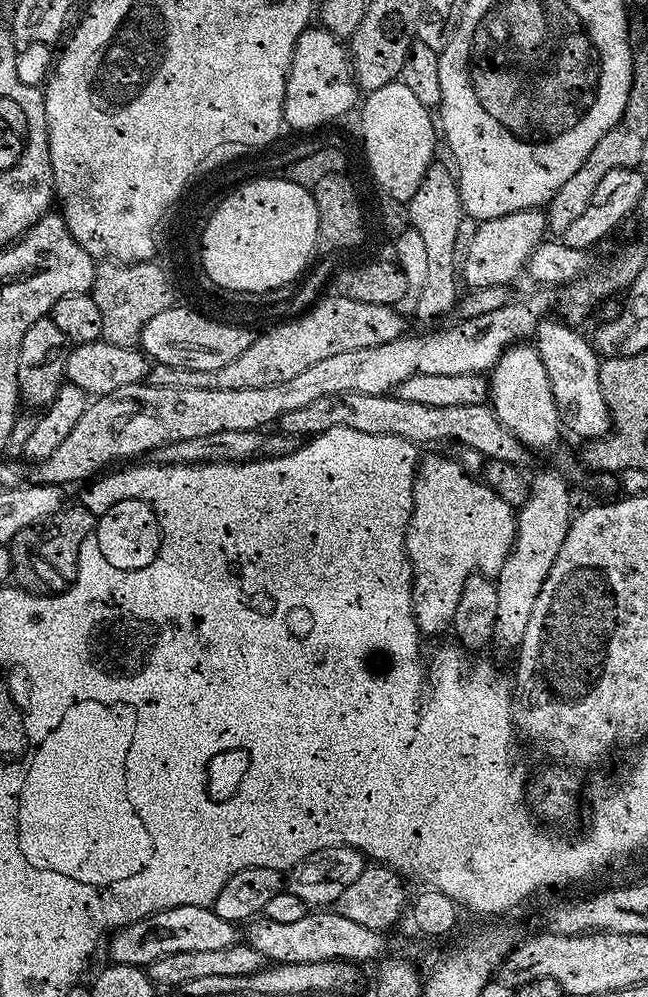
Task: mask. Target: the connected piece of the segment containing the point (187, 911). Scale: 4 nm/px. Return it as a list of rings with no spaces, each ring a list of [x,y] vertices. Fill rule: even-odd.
[[[174,906],[161,912],[150,914],[141,920],[135,920],[124,928],[115,929],[107,937],[108,960],[113,964],[135,964],[147,966],[166,954],[183,954],[189,950],[219,950],[237,943],[237,925],[218,918],[211,907]]]

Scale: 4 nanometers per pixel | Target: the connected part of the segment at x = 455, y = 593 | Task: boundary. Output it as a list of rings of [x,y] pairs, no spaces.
[[[428,456],[421,459],[416,469],[416,485],[414,486],[414,506],[412,507],[412,517],[408,523],[408,529],[404,535],[404,549],[408,555],[408,561],[412,563],[412,605],[414,606],[414,618],[416,624],[425,637],[432,636],[435,632],[447,629],[454,618],[454,610],[458,610],[458,598],[462,594],[462,586],[474,575],[495,577],[496,571],[506,562],[506,558],[512,549],[512,543],[516,537],[516,514],[517,509],[511,508],[506,501],[500,497],[501,493],[497,489],[488,487],[483,479],[468,476],[468,472],[456,460],[451,460],[448,456]]]

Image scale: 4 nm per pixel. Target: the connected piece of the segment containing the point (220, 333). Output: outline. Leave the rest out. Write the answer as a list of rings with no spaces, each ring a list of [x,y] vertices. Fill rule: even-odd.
[[[173,306],[162,310],[162,314],[154,314],[140,335],[139,347],[145,356],[157,364],[178,366],[190,370],[218,370],[218,366],[226,366],[226,362],[238,358],[242,350],[252,344],[254,332],[248,328],[239,328],[235,322],[223,324],[197,312],[195,307],[179,308]]]

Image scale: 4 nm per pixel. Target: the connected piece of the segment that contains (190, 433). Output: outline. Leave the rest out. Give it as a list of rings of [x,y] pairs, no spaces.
[[[513,302],[481,316],[461,319],[461,324],[452,324],[445,332],[428,332],[425,336],[405,334],[394,342],[382,342],[366,350],[346,350],[346,354],[334,354],[302,370],[287,382],[278,382],[274,386],[253,386],[251,390],[159,388],[147,382],[122,386],[110,394],[95,397],[89,403],[86,414],[78,418],[78,423],[63,440],[62,446],[58,446],[50,458],[39,461],[33,467],[36,469],[31,479],[38,484],[79,485],[109,466],[147,457],[144,456],[147,452],[155,453],[167,444],[186,442],[190,438],[206,438],[228,430],[258,432],[267,429],[275,425],[284,413],[302,410],[302,406],[314,402],[314,398],[326,398],[330,394],[343,392],[382,396],[391,393],[414,374],[488,374],[507,348],[535,333],[541,319],[538,305]]]

